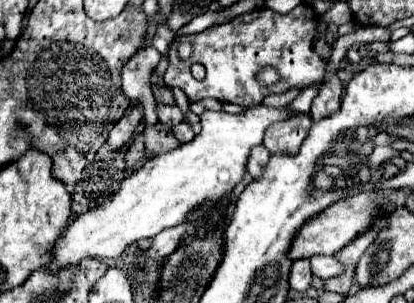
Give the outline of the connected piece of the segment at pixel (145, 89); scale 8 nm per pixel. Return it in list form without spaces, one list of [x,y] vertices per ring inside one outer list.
[[[141,48],[123,68],[123,92],[129,100],[141,102],[145,110],[145,122],[147,126],[157,124],[155,118],[155,98],[151,92],[151,72],[157,68],[161,60],[161,54],[153,48]]]

